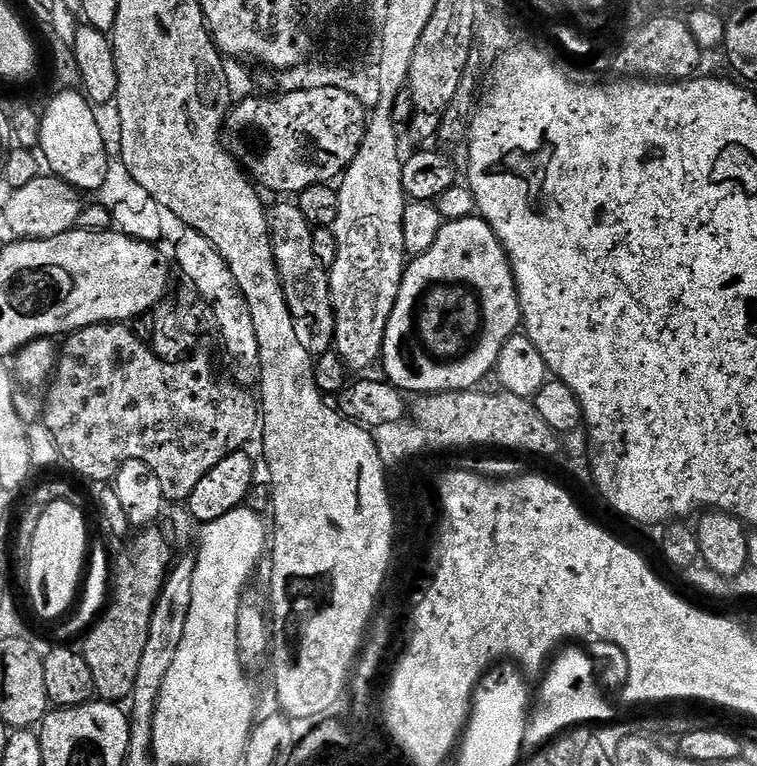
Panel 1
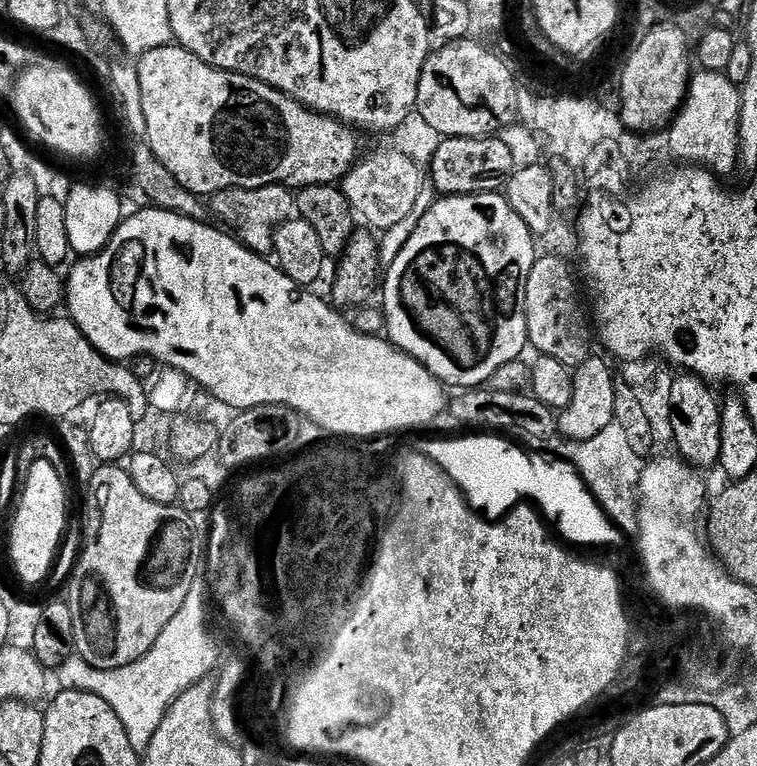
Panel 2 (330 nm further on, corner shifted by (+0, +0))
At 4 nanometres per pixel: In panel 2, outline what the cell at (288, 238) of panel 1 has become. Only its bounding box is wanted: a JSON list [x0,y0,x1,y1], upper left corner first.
[210,184,296,254]

